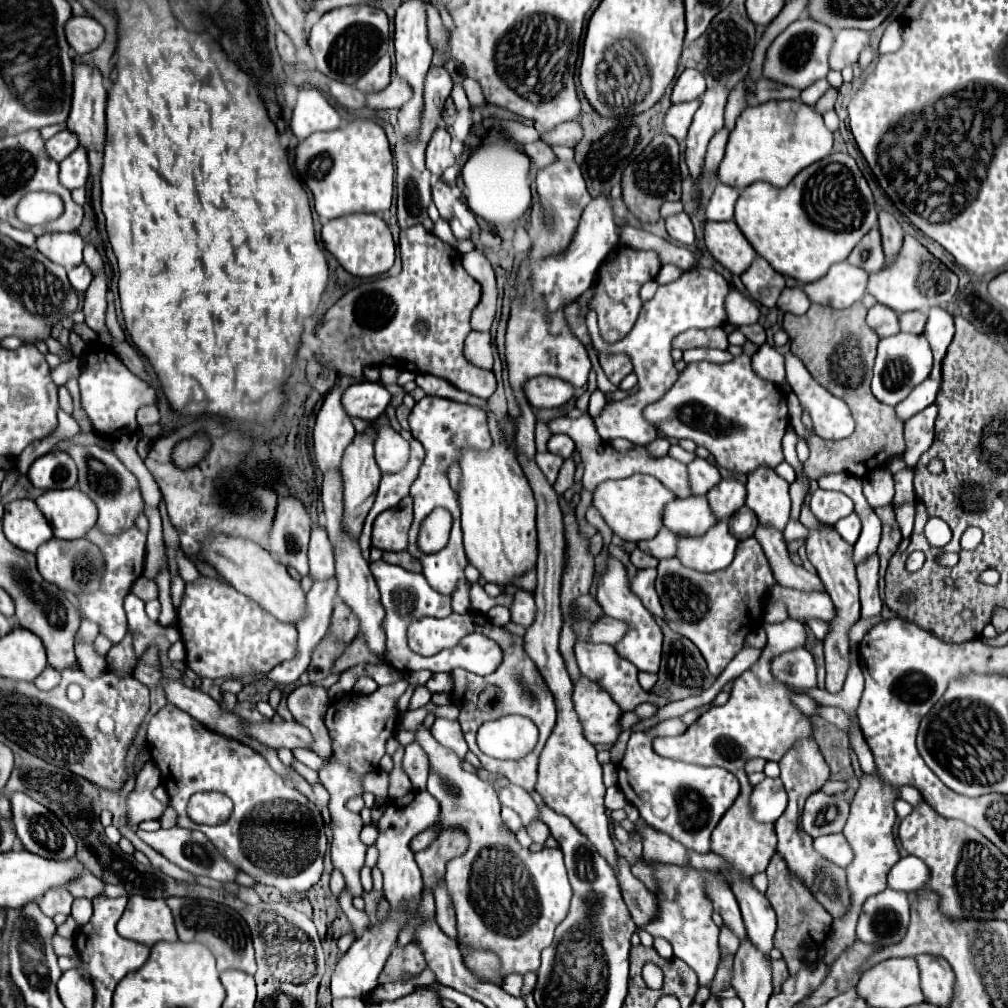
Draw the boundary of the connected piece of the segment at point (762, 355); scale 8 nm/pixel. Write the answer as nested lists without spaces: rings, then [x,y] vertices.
[[[761,345],[759,351],[753,355],[753,369],[767,381],[781,385],[786,380],[785,359],[777,353],[771,345]]]

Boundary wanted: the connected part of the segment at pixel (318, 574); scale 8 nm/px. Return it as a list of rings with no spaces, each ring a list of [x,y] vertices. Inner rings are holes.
[[[325,527],[311,529],[311,543],[309,543],[309,567],[313,579],[325,579],[335,575],[333,563],[333,545],[325,533]]]

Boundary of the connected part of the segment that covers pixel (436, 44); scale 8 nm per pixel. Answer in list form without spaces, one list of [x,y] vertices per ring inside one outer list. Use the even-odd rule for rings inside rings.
[[[427,3],[427,25],[429,25],[429,33],[431,33],[429,35],[429,41],[431,41],[433,49],[439,49],[439,53],[443,55],[443,51],[447,51],[443,47],[449,45],[447,43],[447,31],[445,31],[445,27],[441,23],[439,11],[431,3]]]

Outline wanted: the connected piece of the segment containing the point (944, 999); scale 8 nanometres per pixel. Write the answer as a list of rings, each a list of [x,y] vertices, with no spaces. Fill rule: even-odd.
[[[917,955],[915,957],[919,975],[921,975],[921,991],[925,995],[927,1003],[933,1003],[937,1007],[949,1007],[949,1001],[953,997],[953,969],[951,965],[935,955]]]

